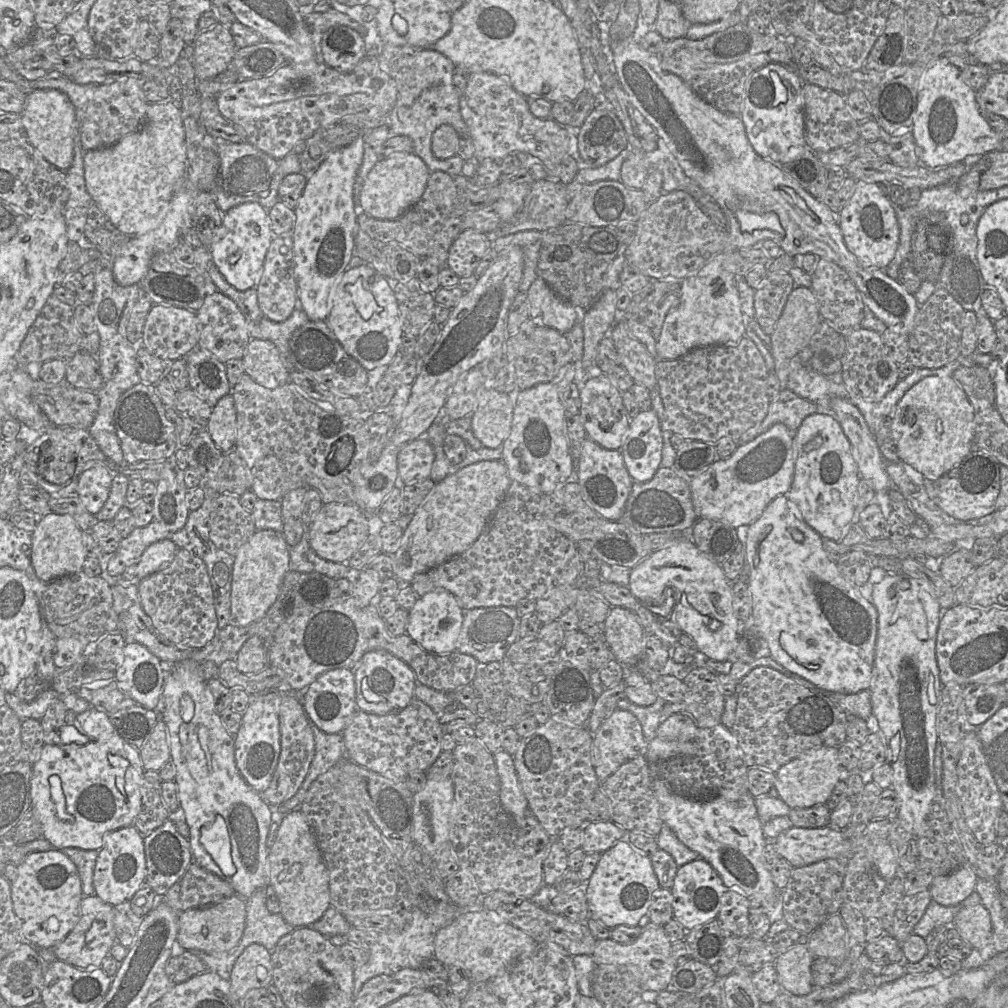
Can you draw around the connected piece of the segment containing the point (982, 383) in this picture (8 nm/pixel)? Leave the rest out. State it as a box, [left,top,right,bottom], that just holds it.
[952,364,995,414]

